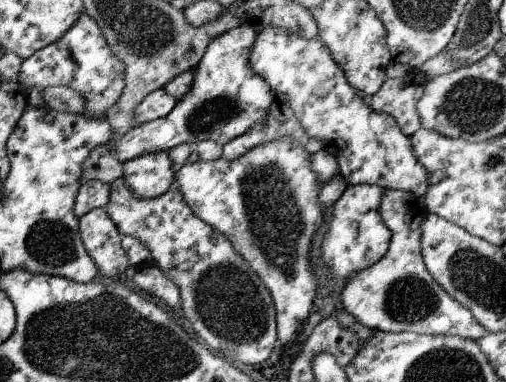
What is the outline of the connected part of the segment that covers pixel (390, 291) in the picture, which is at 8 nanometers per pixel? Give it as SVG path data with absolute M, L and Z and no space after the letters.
M388 189L380 201L378 213L391 231L391 242L379 261L345 279L337 298L343 310L370 331L390 333L413 331L433 336L457 335L466 339L478 339L487 334L486 328L477 322L470 310L448 295L424 267L423 255L420 253L420 226L428 212L423 197L397 189Z

